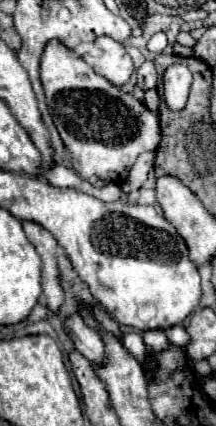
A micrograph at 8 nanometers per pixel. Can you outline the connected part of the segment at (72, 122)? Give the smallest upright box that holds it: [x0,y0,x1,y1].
[41,39,159,183]

